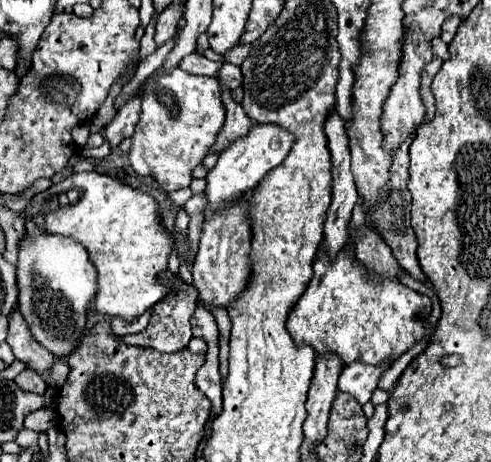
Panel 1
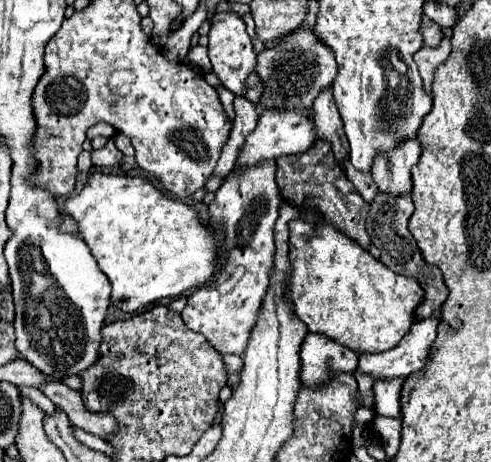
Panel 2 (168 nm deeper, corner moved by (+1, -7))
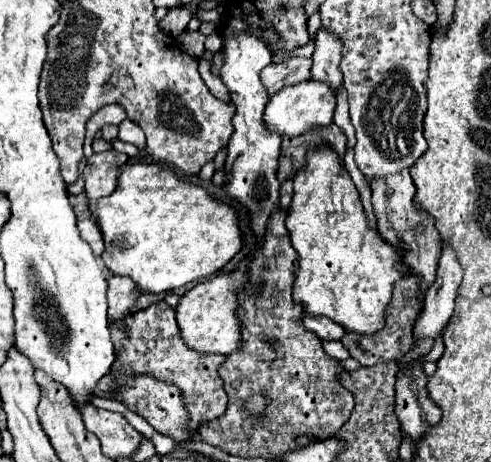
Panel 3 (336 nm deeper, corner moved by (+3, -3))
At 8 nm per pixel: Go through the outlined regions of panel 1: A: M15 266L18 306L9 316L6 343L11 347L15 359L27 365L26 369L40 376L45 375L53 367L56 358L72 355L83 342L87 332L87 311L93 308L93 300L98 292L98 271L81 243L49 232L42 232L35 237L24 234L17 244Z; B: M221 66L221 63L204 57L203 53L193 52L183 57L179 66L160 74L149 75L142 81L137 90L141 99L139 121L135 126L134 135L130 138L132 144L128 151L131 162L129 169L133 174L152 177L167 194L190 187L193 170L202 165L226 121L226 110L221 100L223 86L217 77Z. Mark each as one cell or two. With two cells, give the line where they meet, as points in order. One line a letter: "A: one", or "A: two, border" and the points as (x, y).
A: two, border (17, 307), (17, 310), (28, 326), (29, 335), (56, 357)
B: two, border (177, 66), (193, 74), (216, 76)

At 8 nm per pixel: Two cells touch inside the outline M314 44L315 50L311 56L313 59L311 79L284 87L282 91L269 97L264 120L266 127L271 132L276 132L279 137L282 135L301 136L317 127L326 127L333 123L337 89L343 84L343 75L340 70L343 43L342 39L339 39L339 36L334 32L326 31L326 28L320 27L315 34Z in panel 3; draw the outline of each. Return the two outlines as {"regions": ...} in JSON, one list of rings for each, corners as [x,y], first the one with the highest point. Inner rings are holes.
{"regions":[[[[320,27],[315,34],[314,44],[315,50],[311,56],[313,59],[311,79],[328,84],[333,91],[337,91],[343,84],[343,75],[340,70],[342,39],[339,39],[334,32]]],[[[314,79],[284,87],[282,91],[269,97],[264,112],[266,127],[271,132],[276,132],[279,137],[282,135],[295,137],[313,131],[317,127],[329,126],[333,123],[332,118],[334,118],[334,108],[337,103],[336,94],[337,91],[333,91],[330,85],[319,83],[319,80]]]]}

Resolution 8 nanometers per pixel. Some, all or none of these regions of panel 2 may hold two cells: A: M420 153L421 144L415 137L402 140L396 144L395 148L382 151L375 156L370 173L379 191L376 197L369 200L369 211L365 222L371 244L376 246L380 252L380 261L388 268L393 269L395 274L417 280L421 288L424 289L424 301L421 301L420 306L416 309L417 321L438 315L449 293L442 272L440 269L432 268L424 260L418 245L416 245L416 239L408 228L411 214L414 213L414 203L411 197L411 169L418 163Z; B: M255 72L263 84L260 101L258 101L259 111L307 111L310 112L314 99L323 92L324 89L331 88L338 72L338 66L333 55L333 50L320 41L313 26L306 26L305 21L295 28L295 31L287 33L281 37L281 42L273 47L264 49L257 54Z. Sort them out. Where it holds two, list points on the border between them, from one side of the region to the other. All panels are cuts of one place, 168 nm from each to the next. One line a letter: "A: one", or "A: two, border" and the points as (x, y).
A: two, border (378, 191), (390, 194), (410, 193)
B: one

